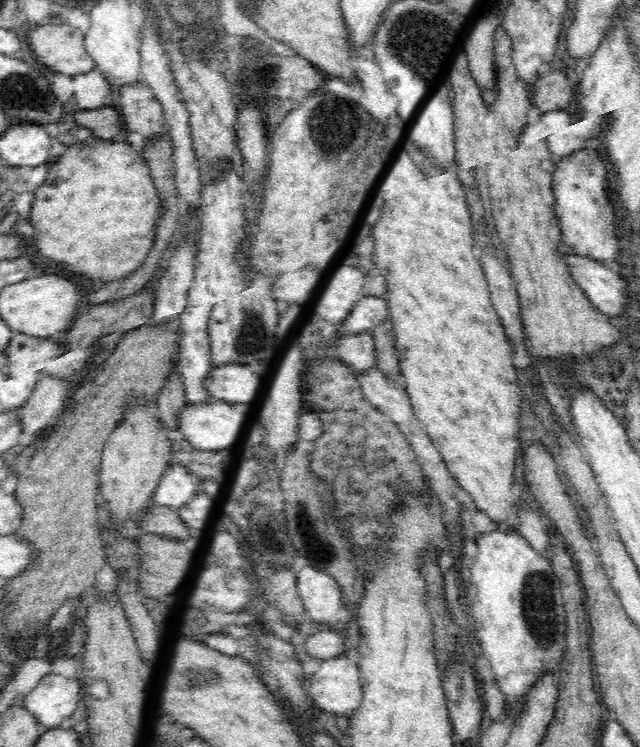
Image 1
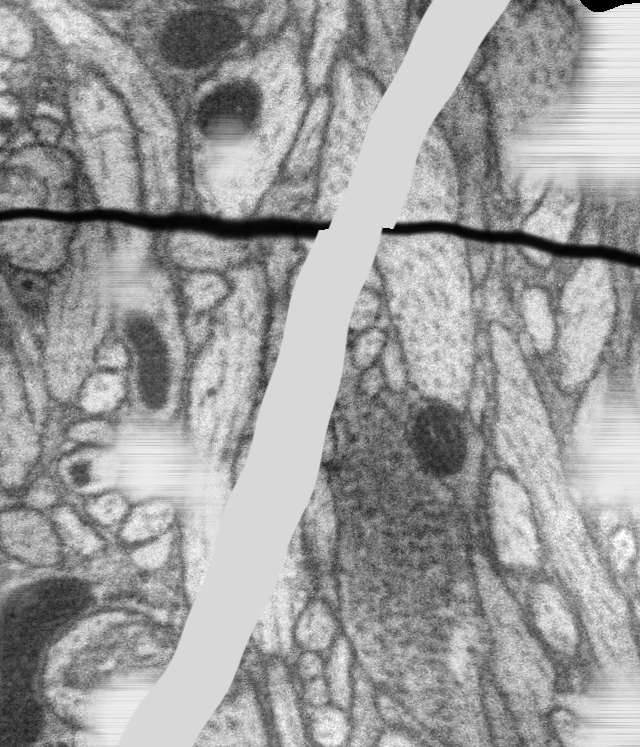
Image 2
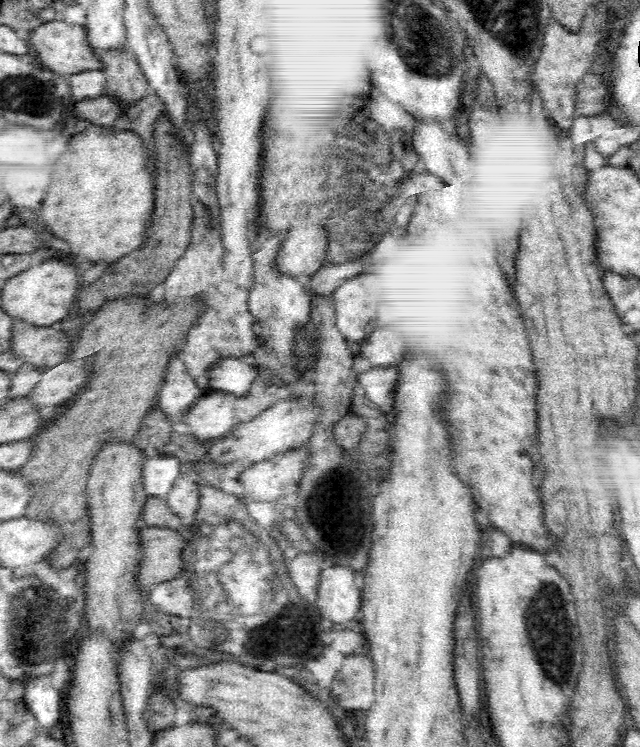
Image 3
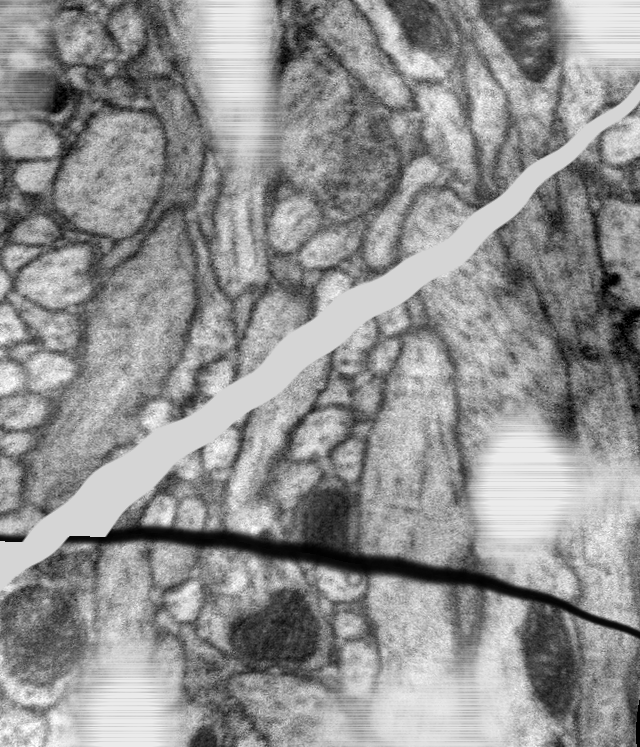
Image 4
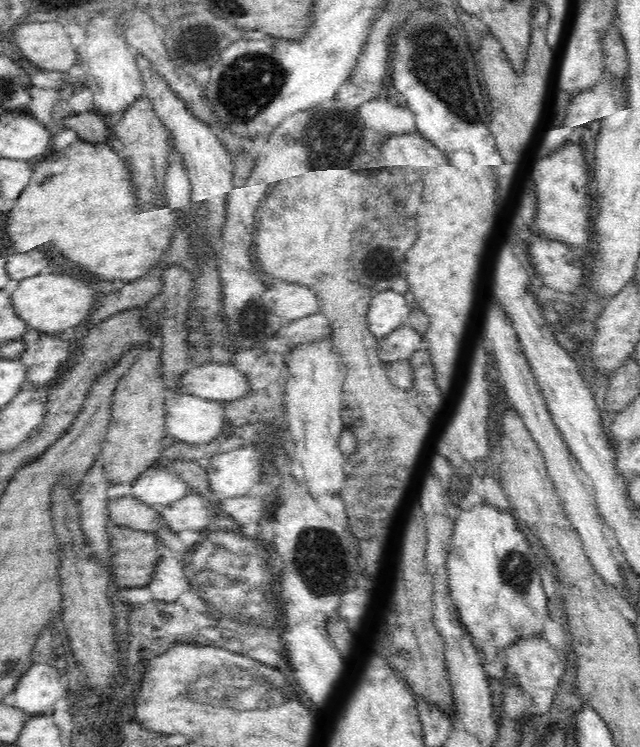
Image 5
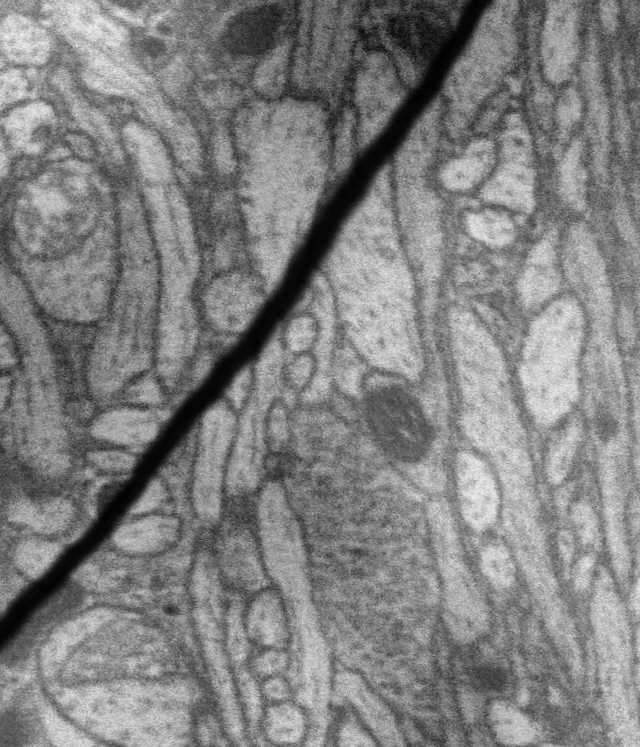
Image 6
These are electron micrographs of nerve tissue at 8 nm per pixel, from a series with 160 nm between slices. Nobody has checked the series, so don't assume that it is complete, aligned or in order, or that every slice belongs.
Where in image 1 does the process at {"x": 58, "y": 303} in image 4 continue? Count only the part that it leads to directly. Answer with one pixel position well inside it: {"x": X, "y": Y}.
{"x": 43, "y": 305}

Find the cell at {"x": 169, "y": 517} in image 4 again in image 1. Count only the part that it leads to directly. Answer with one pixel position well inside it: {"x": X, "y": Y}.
{"x": 176, "y": 487}

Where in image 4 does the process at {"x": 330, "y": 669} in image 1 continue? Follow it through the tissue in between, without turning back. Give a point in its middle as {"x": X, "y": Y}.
{"x": 358, "y": 661}

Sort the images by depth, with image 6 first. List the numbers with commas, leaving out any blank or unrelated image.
6, 2, 5, 1, 3, 4

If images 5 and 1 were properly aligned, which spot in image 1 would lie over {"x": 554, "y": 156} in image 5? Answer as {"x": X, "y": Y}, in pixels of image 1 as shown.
{"x": 557, "y": 156}

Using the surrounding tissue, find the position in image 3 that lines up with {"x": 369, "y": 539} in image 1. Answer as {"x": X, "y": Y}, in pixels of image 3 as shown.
{"x": 382, "y": 544}

